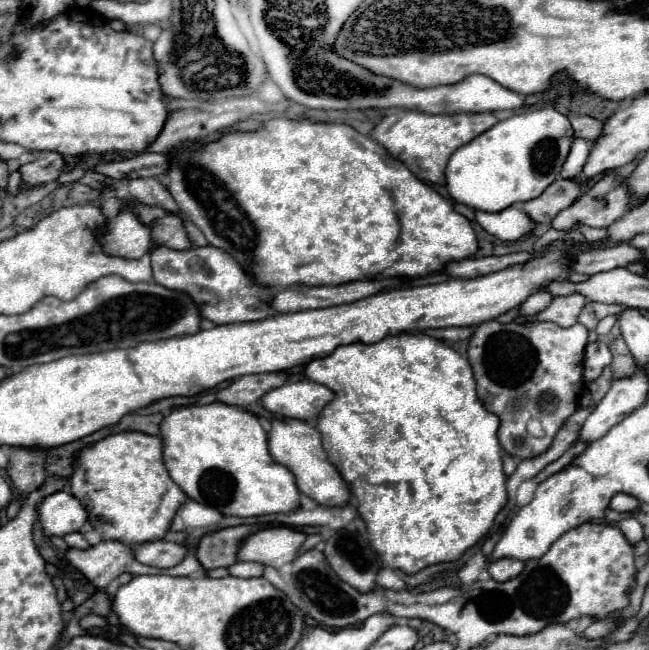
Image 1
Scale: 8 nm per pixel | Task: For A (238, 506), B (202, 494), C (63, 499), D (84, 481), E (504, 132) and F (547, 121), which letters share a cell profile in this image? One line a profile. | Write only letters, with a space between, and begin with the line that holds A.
A B
C
D
E F

